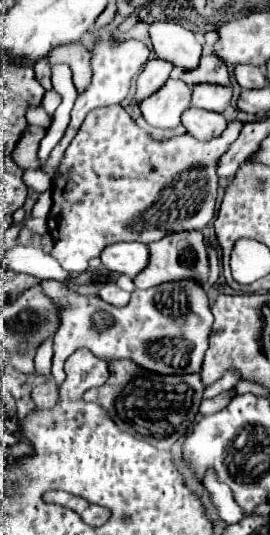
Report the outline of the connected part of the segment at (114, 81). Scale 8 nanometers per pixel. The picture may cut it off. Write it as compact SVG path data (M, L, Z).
M111 32L107 34L101 34L95 38L93 42L93 48L89 50L91 52L91 70L93 70L93 78L91 78L91 84L87 86L87 90L83 94L77 96L75 100L75 106L71 110L71 122L69 122L69 128L65 130L65 136L61 138L61 142L53 148L49 160L45 162L43 166L43 172L47 172L47 176L51 180L57 180L57 176L61 174L59 172L59 164L63 160L63 154L65 154L65 148L69 146L69 142L75 138L83 118L95 110L95 108L103 108L103 106L113 106L113 104L121 104L127 94L129 94L129 88L131 88L131 80L133 76L145 66L145 62L149 60L149 48L141 42L141 40L117 40Z

